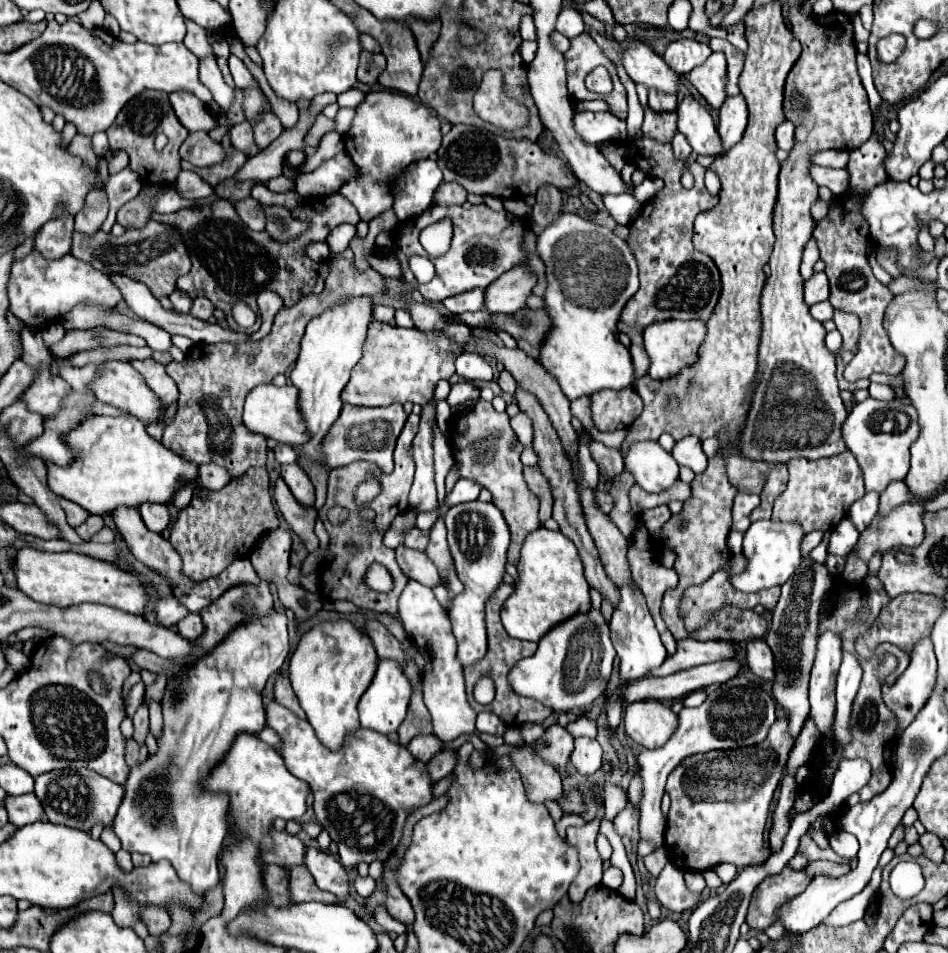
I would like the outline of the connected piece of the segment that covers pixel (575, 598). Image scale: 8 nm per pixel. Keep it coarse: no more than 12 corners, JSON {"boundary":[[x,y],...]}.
{"boundary":[[540,527],[502,607],[510,637],[540,641],[590,611],[574,543]]}

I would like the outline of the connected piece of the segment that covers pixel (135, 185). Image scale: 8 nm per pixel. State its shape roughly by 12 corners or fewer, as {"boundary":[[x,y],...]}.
{"boundary":[[126,167],[106,183],[110,211],[102,231],[110,233],[118,209],[142,189]]}

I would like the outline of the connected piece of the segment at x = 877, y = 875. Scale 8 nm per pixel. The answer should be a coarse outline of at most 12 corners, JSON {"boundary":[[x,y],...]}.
{"boundary":[[887,848],[873,871],[870,885],[840,903],[822,923],[844,927],[864,919],[868,899],[880,886],[882,869],[893,859]]}

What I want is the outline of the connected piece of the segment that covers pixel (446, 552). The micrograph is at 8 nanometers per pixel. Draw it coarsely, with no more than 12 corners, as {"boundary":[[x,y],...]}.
{"boundary":[[442,517],[430,529],[424,551],[436,565],[444,585],[462,593],[446,543]]}

